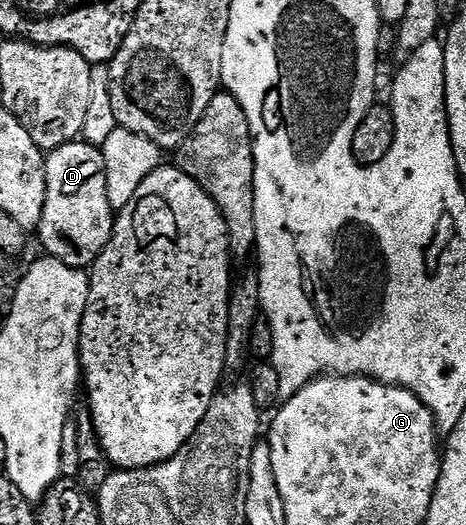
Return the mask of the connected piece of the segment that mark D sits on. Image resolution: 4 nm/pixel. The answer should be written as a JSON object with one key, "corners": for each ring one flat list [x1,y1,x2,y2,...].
{"corners":[[85,141,65,143,45,156,47,196,36,236,47,256,69,267,89,268,108,245,116,212,108,201,108,177,99,148]]}

